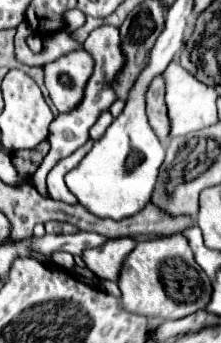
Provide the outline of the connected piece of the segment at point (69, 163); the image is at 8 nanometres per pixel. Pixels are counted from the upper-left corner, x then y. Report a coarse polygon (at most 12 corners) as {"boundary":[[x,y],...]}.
{"boundary":[[88,139],[72,155],[60,159],[48,173],[52,199],[76,205],[66,189],[64,175],[80,163],[94,145]]}

